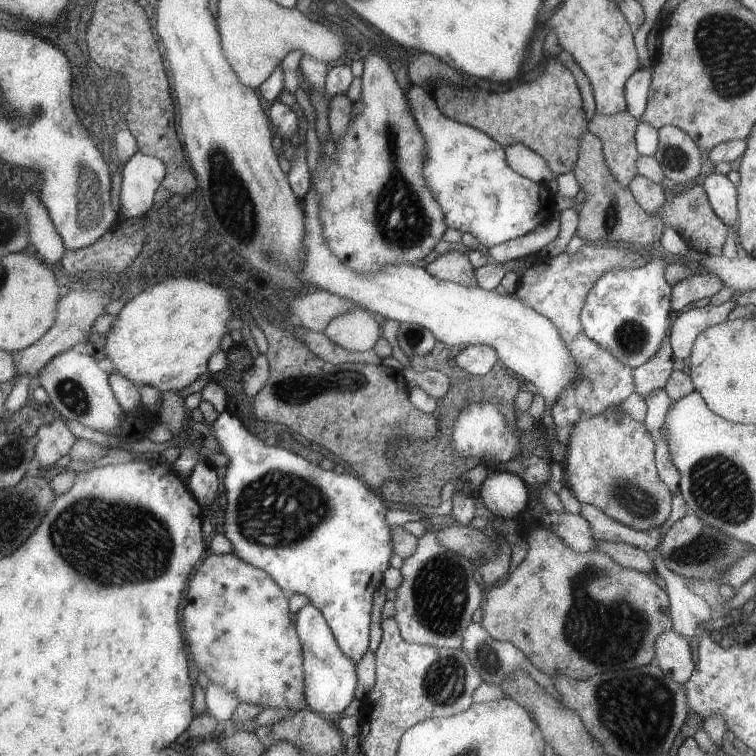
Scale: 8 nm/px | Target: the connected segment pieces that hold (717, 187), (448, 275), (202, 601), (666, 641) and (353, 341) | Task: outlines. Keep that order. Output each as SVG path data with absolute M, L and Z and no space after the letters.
M712 173L704 180L704 188L710 197L712 208L726 226L735 226L739 215L737 187L726 175Z
M446 251L428 263L426 271L441 281L455 282L465 287L475 287L477 278L474 265L468 253L462 251Z
M234 552L228 554L207 556L200 568L196 569L196 574L192 577L191 583L188 584L187 599L185 600L184 612L184 632L185 639L188 640L188 650L192 653L195 669L204 671L212 683L218 683L228 692L233 692L239 698L240 703L250 703L256 708L283 708L286 716L294 714L300 709L307 707L305 699L305 672L303 663L302 645L292 622L290 622L290 612L288 612L288 598L284 598L282 590L273 576L266 571L248 564Z
M673 628L656 639L657 664L673 681L684 684L690 678L695 667L692 657L689 640L677 635Z
M350 309L335 316L323 333L335 344L350 352L369 351L382 336L373 313L366 309Z

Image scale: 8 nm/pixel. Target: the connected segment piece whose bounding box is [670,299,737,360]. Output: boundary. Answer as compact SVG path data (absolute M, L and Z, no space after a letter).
M730 299L721 305L709 303L703 307L678 312L670 337L673 358L678 360L688 358L696 337L708 327L726 321L728 314L736 305L737 302Z

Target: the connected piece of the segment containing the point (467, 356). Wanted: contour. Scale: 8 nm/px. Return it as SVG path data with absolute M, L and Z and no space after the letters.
M466 345L455 356L458 366L471 375L485 375L499 362L495 348L488 345Z

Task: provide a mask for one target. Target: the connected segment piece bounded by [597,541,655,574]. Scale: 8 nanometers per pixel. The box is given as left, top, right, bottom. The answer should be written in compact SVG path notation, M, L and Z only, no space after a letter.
M599 541L597 550L612 557L619 565L648 574L655 570L651 554L626 543Z

